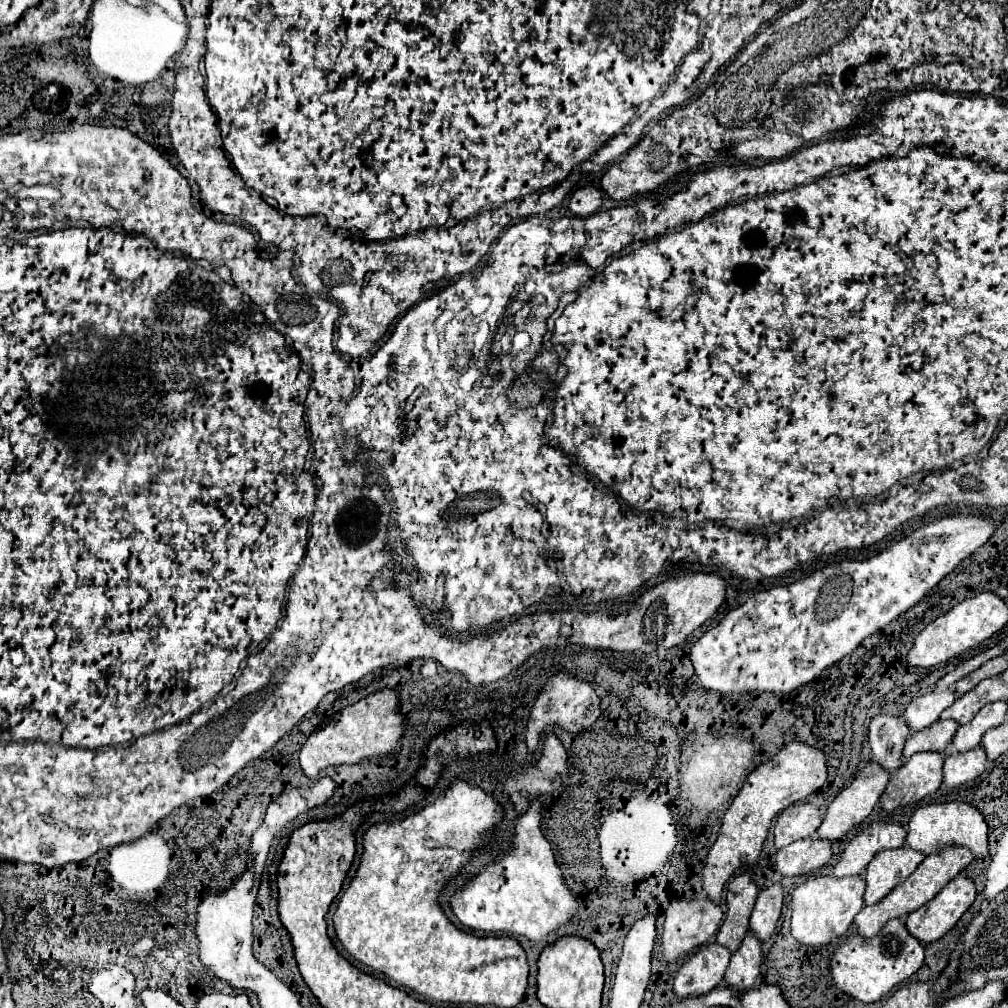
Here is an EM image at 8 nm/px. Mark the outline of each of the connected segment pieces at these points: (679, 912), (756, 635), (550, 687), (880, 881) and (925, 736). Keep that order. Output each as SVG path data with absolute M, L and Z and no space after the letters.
M679 899L673 901L669 905L669 909L665 911L665 919L663 919L663 959L667 963L675 963L677 959L689 955L691 951L695 951L699 945L705 945L719 929L721 919L723 919L723 911L719 905L715 905L709 899Z
M953 515L937 519L871 559L845 559L842 563L819 569L791 585L755 593L745 605L731 609L715 629L707 631L691 647L695 675L707 689L717 693L737 693L743 697L749 693L769 691L787 697L795 689L819 677L823 669L847 657L853 649L859 647L863 639L871 637L875 631L885 629L907 609L917 605L933 587L937 587L941 579L953 573L965 557L981 547L993 535L995 527L997 523L985 521L981 517Z
M559 673L555 677L551 677L551 681L545 685L543 693L537 697L533 709L531 709L531 717L529 717L529 723L527 723L527 747L531 753L535 753L539 741L541 741L541 735L545 733L547 727L561 727L569 733L581 733L583 729L589 729L601 715L601 709L599 709L599 697L597 693L591 689L589 683L581 683L579 679L571 677L571 675L565 675L565 673Z
M909 847L877 853L875 859L867 865L865 905L875 905L881 899L885 899L919 867L923 859L925 853L917 853Z
M937 721L931 727L911 733L905 749L903 749L903 757L909 759L911 755L919 753L919 751L937 751L937 753L945 753L949 743L953 741L953 735L957 731L957 723L955 721Z

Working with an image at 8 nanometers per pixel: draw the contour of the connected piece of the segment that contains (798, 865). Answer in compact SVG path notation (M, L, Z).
M799 839L777 851L777 871L783 877L799 877L823 867L831 859L831 845L825 839Z

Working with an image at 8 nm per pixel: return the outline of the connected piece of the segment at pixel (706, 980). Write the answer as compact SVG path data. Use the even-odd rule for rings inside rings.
M719 943L701 947L681 965L673 979L673 991L677 999L701 997L721 985L725 969L729 965L729 957L731 953Z

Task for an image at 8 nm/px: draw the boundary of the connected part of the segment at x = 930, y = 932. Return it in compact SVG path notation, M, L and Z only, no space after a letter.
M957 875L935 895L935 899L911 913L905 925L915 939L927 945L951 931L973 901L975 883L965 875Z

